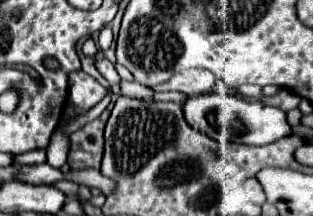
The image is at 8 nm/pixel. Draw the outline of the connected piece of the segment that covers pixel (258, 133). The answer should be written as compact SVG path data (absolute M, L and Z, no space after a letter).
M201 94L191 96L183 104L183 114L189 126L205 132L209 138L225 144L225 142L241 142L241 144L271 144L279 138L291 134L291 126L287 124L287 114L275 106L267 106L259 100L247 102L235 98L235 94Z

